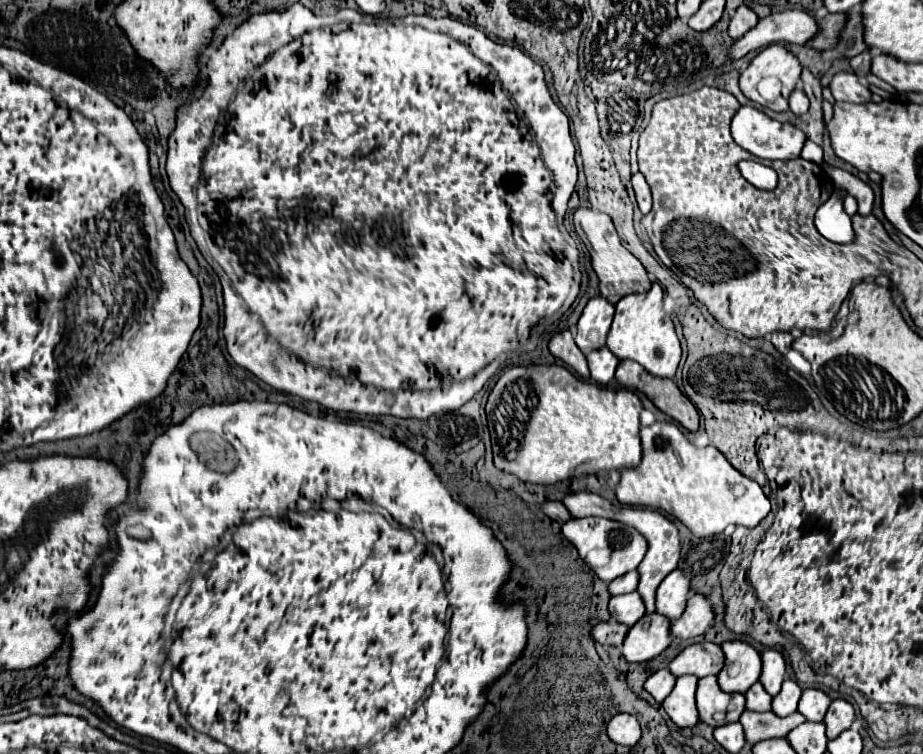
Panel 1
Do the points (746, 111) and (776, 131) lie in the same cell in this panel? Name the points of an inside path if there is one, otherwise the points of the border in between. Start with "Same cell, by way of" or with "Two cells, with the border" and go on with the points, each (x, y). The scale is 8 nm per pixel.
Same cell, by way of (759, 123)

